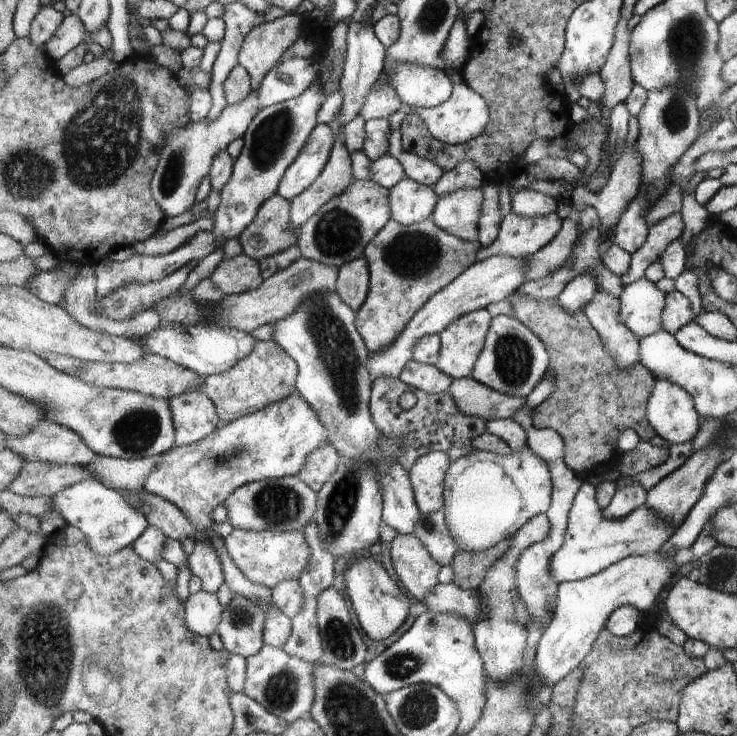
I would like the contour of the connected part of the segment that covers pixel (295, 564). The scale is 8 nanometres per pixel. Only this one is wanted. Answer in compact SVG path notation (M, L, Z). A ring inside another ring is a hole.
M235 529L224 538L227 550L237 568L255 584L275 588L285 580L299 580L314 559L310 542L304 531L277 532L267 529L263 532Z

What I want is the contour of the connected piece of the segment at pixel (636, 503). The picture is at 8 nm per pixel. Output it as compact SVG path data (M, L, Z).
M627 484L616 488L615 496L611 504L602 512L603 516L619 520L635 512L646 504L648 490L645 490L641 484Z

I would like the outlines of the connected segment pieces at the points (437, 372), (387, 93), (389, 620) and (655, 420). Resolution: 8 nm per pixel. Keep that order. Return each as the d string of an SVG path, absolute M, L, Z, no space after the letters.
M415 359L407 364L399 378L409 386L427 392L427 394L443 394L449 392L454 383L454 378L449 376L437 365L426 365Z
M378 80L373 86L371 94L367 96L367 102L365 102L359 117L366 121L380 118L388 119L395 112L399 112L401 106L403 106L403 102L398 92L389 84L383 84L381 80Z
M357 556L356 562L345 568L344 576L347 596L352 601L360 626L369 637L383 642L406 623L410 615L409 600L377 558Z
M658 380L648 403L648 419L670 446L687 444L697 436L701 416L694 397L671 380Z

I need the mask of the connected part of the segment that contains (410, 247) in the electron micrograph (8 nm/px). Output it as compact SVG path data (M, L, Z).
M392 218L391 222L375 236L375 240L367 246L364 254L370 264L370 292L366 303L357 312L355 326L366 341L370 352L383 352L391 348L427 301L458 279L463 271L471 268L478 260L479 250L484 249L479 242L477 244L467 242L450 232L445 232L432 218L412 225L401 224Z

